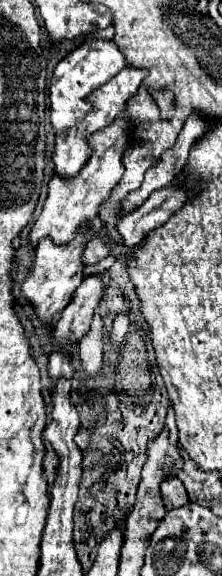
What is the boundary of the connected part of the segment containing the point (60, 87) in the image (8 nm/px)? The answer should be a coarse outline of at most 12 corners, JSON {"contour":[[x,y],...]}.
{"contour":[[113,41],[71,51],[53,71],[51,125],[65,133],[87,97],[125,67]]}

